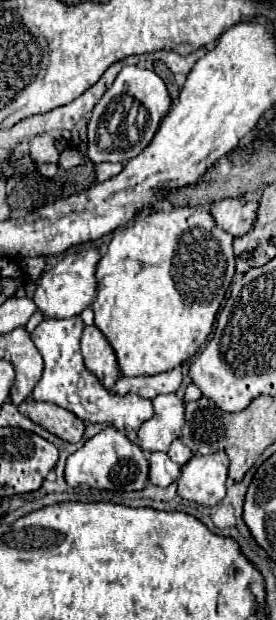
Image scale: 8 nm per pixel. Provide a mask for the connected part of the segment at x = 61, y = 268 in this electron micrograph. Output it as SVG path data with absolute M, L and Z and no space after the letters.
M95 248L73 252L41 276L33 294L33 302L37 304L37 310L43 314L43 318L73 318L91 304L91 300L95 298L95 264L99 262L99 258L99 250Z

